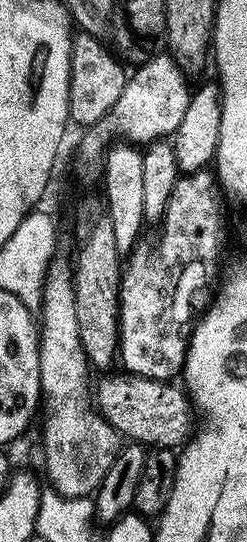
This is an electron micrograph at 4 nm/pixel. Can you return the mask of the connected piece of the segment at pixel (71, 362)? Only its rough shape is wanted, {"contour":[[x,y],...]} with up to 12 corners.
{"contour":[[73,264],[40,310],[45,476],[91,496],[122,437],[90,402]]}

